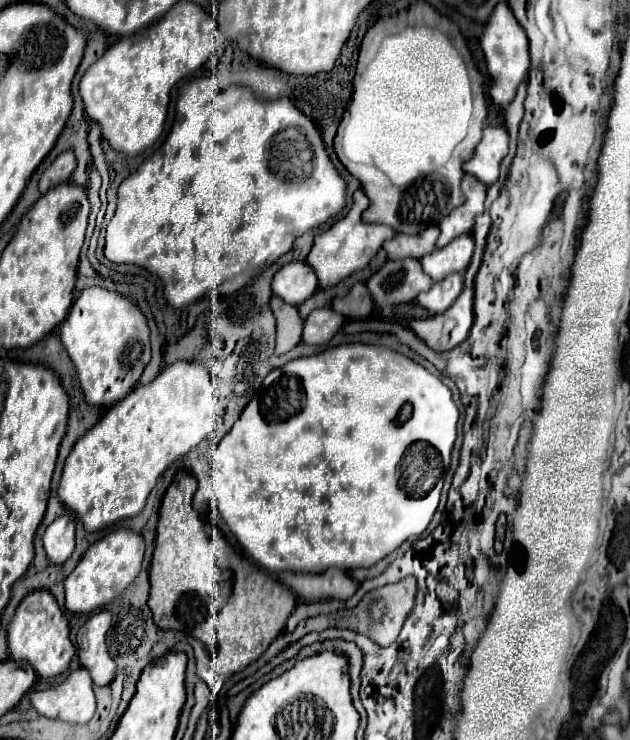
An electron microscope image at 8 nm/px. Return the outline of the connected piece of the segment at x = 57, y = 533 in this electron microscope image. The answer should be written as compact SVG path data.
M66 510L44 532L44 550L52 564L64 564L74 552L74 514Z

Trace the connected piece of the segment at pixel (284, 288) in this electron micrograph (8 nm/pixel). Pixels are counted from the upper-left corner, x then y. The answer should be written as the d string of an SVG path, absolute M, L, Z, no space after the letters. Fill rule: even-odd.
M306 262L286 264L274 274L272 292L288 304L302 304L318 290L318 278Z

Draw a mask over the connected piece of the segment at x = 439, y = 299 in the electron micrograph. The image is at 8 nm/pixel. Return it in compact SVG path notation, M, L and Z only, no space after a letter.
M460 272L446 276L442 282L432 284L432 288L428 292L418 294L418 304L422 308L426 308L430 314L442 314L460 296L462 286L464 286L462 280L464 280L464 274L460 274Z

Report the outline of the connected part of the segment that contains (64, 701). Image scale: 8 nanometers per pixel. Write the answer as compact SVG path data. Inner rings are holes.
M78 668L64 682L32 692L30 702L40 716L86 724L96 710L90 672L86 668Z

